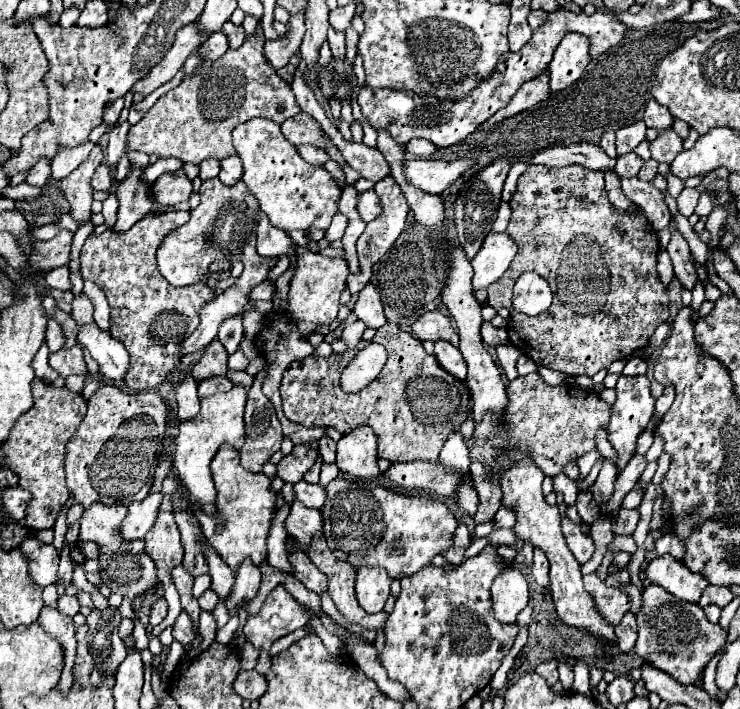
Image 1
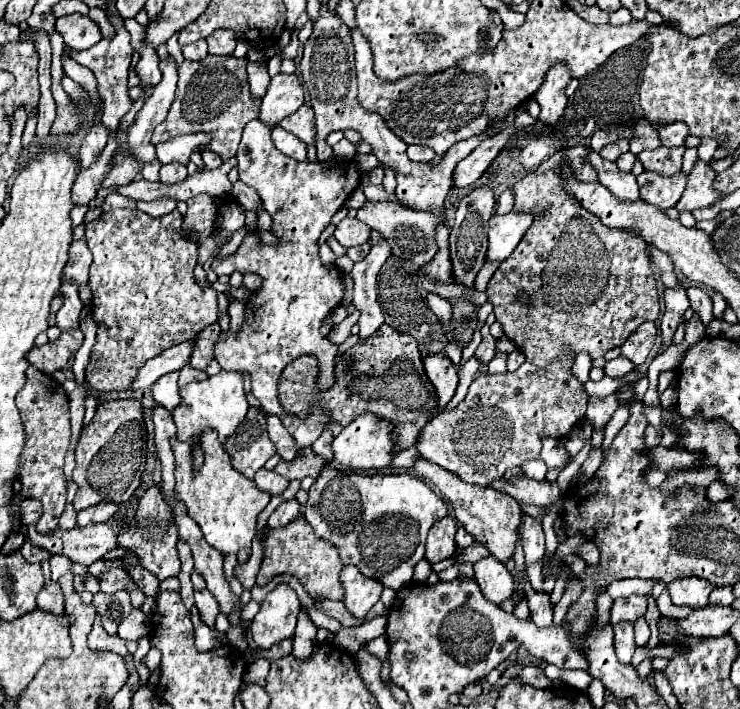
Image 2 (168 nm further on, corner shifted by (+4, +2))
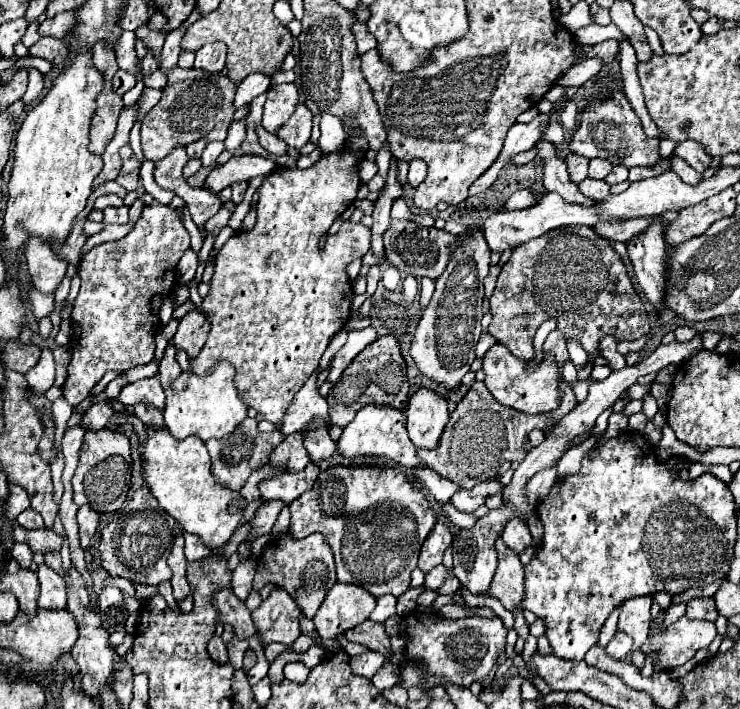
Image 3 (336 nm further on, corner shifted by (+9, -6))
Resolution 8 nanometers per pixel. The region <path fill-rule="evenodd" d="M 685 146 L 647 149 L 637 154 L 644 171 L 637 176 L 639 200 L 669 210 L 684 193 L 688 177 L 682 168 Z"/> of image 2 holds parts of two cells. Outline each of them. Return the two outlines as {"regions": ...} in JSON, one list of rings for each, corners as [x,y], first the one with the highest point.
{"regions":[[[[685,146],[647,149],[637,154],[642,163],[644,171],[657,172],[662,175],[677,174],[682,168],[682,156],[686,150]]],[[[643,171],[636,178],[639,186],[639,200],[669,210],[676,206],[684,193],[688,177],[679,171],[674,175]]]]}

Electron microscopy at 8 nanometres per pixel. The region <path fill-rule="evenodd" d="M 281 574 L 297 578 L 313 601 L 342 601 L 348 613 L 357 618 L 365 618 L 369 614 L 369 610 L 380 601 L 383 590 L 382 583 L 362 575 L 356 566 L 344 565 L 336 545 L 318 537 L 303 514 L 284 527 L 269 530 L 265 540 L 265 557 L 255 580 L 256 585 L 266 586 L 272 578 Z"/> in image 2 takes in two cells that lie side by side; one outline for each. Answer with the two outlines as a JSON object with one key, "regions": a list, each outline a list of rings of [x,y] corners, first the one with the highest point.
{"regions":[[[[302,514],[284,527],[269,530],[265,540],[265,557],[255,581],[257,586],[266,586],[275,576],[289,574],[297,578],[313,601],[341,601],[344,590],[340,574],[344,566],[336,545],[318,537]]],[[[352,565],[344,566],[340,578],[344,590],[341,601],[348,613],[357,618],[365,618],[369,610],[380,601],[382,583],[362,575],[356,566]]]]}

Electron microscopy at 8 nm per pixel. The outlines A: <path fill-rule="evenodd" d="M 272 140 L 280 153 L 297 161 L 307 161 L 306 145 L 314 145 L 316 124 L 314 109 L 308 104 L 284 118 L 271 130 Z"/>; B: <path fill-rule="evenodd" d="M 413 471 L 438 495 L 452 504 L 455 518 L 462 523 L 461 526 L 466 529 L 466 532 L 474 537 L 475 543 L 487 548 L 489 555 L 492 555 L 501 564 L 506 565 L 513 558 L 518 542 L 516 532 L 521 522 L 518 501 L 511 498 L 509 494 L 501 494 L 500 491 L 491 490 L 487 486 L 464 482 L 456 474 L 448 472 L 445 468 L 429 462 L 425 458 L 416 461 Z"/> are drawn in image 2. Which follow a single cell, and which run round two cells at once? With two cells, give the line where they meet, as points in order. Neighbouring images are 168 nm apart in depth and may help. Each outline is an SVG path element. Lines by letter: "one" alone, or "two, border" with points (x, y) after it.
A: two, border (278, 125), (293, 133), (307, 144)
B: one

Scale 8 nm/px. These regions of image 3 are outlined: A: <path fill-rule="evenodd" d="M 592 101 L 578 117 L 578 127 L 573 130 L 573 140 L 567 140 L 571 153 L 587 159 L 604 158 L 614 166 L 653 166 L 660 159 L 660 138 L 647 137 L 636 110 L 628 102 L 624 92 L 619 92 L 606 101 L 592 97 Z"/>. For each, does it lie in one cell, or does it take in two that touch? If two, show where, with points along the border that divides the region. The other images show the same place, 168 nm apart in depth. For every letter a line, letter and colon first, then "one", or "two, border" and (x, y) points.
A: one

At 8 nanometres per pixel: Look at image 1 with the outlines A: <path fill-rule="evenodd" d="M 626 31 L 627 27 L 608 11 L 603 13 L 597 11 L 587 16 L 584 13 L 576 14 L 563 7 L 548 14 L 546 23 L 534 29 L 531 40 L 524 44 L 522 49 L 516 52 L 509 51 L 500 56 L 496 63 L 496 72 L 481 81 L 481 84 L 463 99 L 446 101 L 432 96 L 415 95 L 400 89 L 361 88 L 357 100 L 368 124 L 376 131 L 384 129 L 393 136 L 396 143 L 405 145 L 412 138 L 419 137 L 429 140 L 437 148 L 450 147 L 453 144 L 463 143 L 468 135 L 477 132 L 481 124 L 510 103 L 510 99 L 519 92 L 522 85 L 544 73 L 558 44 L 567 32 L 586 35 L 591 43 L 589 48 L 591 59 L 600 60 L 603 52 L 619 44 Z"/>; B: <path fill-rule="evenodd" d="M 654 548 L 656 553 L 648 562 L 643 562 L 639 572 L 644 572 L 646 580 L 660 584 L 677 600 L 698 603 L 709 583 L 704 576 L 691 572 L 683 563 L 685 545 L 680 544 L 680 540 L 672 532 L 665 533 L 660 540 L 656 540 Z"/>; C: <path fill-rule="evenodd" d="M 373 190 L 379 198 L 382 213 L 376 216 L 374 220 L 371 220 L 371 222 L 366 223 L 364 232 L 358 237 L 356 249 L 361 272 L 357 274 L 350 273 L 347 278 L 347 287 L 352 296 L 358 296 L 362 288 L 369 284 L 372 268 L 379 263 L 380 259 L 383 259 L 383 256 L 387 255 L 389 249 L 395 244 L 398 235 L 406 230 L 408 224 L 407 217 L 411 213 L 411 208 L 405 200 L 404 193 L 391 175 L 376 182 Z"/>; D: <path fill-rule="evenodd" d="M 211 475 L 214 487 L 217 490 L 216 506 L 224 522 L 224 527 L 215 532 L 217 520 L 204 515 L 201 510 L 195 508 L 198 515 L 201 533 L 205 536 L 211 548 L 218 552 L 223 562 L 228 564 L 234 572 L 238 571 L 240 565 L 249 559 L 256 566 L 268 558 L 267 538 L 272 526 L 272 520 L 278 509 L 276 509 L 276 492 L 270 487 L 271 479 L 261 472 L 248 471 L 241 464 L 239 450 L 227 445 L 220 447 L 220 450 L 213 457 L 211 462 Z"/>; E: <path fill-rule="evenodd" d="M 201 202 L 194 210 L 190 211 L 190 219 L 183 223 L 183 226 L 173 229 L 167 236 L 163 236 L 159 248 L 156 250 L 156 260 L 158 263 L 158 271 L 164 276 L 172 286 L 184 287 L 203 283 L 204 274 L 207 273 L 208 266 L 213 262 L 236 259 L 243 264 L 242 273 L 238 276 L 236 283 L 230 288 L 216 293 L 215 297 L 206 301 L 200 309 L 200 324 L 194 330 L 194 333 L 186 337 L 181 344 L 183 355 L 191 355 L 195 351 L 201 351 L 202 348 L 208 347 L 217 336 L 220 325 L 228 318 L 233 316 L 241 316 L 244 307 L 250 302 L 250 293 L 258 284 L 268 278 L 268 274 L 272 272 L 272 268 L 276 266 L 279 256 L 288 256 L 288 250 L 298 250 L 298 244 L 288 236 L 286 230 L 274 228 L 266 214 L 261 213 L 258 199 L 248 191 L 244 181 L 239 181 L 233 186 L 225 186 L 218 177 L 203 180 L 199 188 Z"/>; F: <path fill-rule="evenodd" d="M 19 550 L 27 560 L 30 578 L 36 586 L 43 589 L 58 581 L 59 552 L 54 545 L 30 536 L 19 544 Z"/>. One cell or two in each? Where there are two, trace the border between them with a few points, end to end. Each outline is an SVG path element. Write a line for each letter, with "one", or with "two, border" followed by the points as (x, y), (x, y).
A: one
B: two, border (682, 560), (677, 559), (670, 553), (664, 553), (655, 557), (644, 568), (644, 571)
C: one
D: one
E: two, border (261, 213), (257, 221), (255, 249), (262, 255), (278, 256)
F: one

